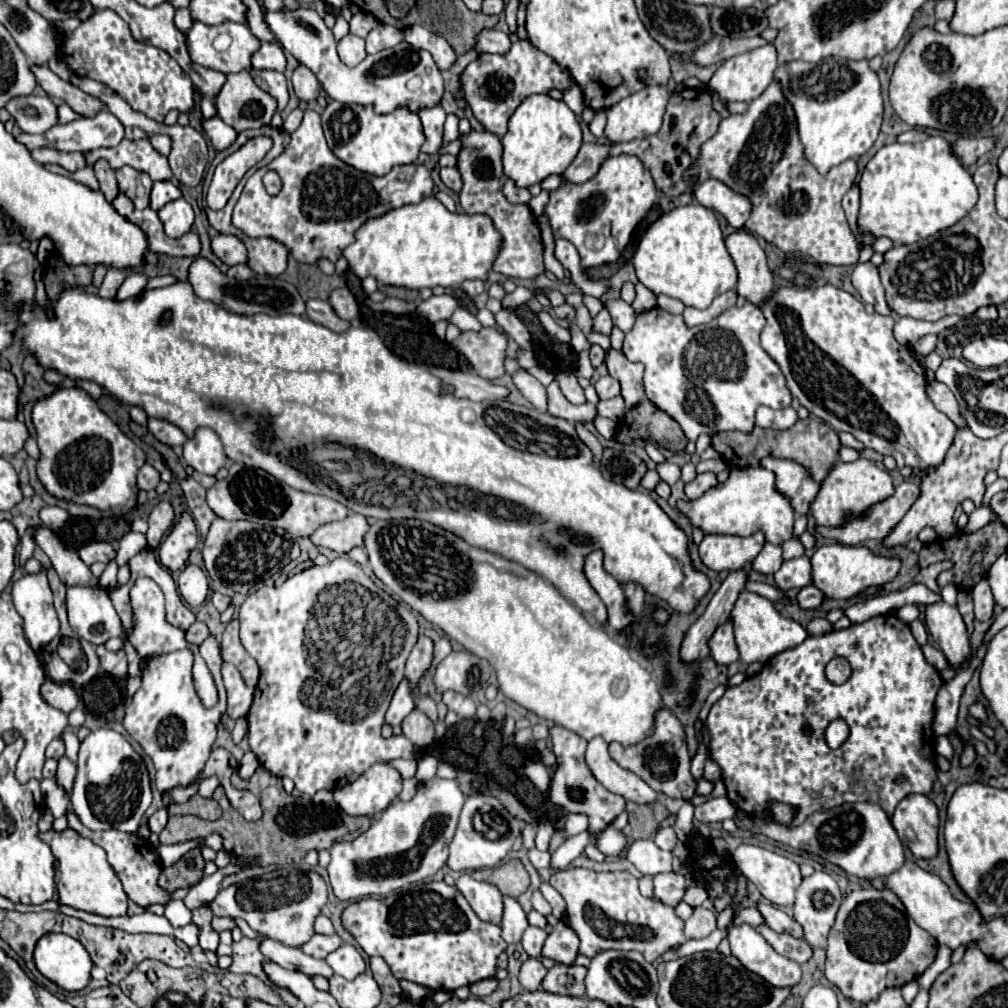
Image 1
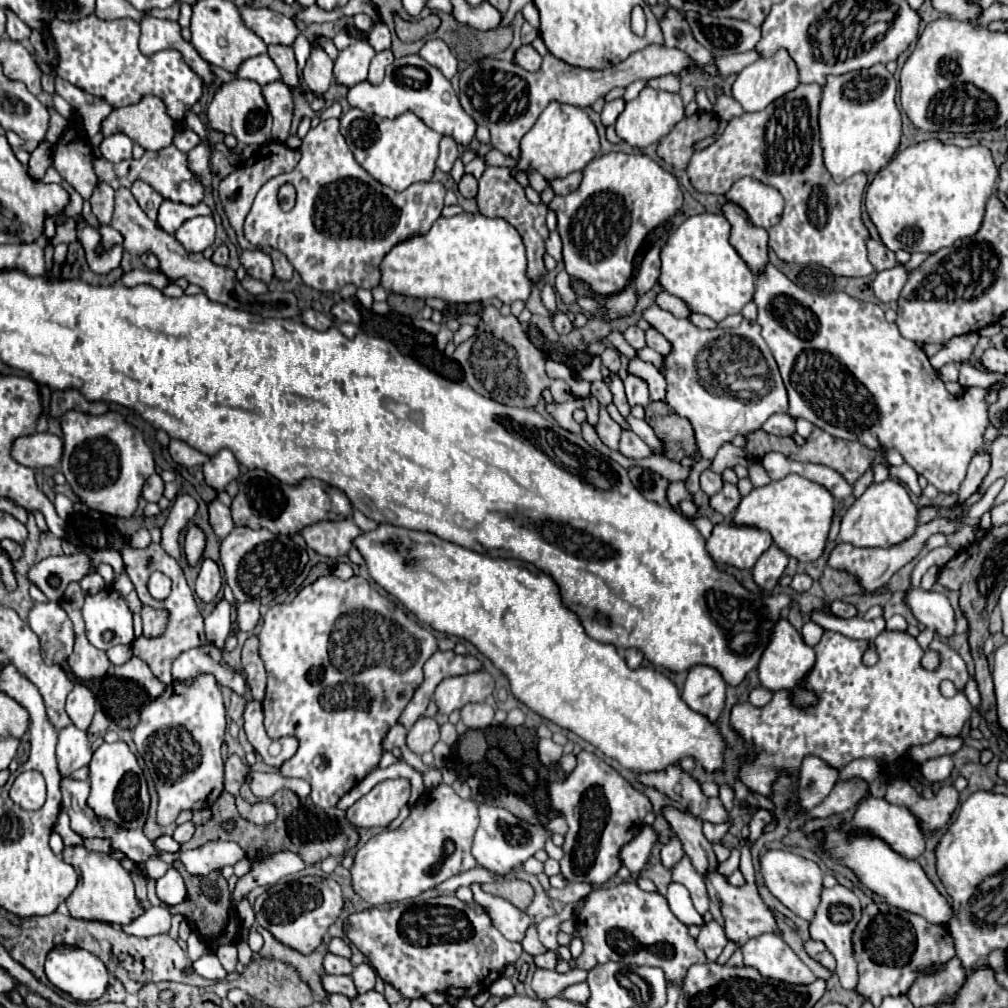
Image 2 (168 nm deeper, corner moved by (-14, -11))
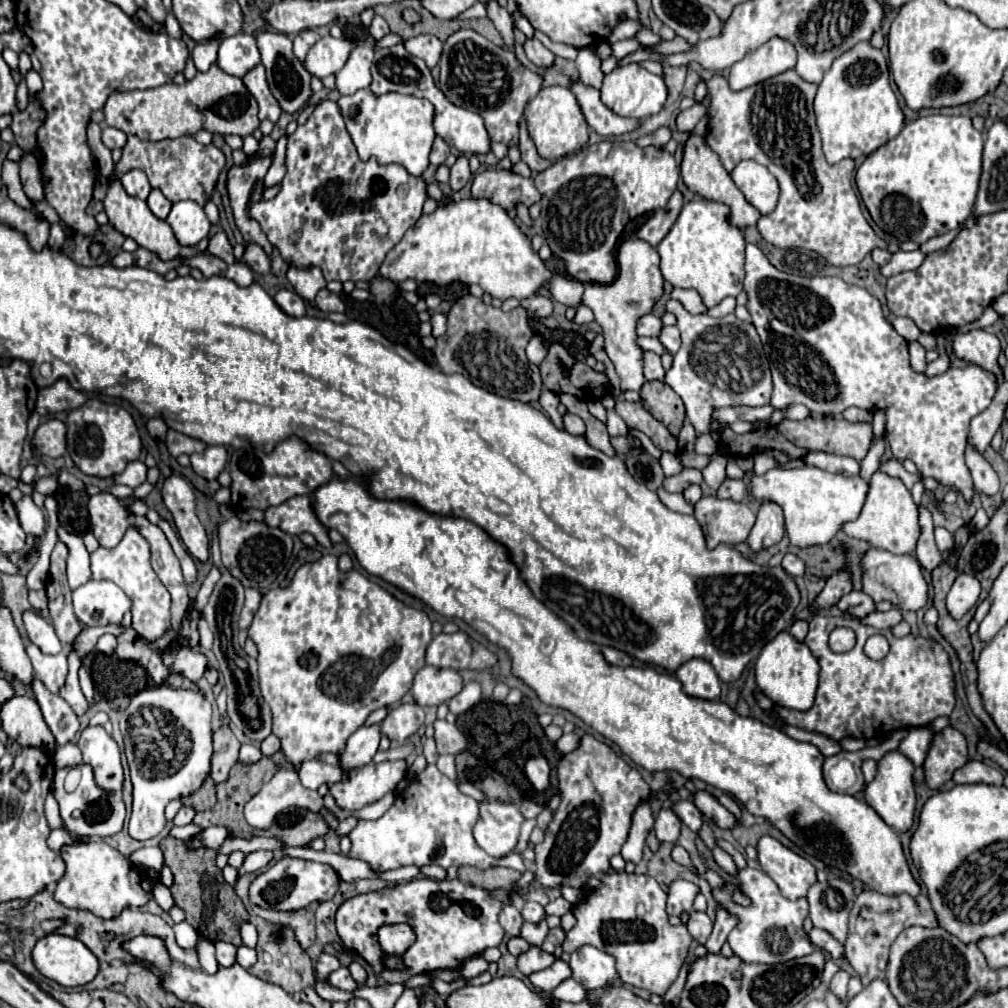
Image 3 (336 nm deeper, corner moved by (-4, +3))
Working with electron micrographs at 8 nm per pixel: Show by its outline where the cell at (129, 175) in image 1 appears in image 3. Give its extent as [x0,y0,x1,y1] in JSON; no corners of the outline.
[120,170,152,200]

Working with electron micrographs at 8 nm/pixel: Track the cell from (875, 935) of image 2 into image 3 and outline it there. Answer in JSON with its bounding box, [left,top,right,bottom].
[844,890,938,986]

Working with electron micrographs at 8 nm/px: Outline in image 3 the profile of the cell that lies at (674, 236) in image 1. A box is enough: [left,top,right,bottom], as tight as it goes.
[658,200,744,308]

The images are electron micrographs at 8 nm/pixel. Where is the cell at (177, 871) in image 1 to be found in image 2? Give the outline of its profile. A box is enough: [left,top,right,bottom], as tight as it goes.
[170,860,240,950]

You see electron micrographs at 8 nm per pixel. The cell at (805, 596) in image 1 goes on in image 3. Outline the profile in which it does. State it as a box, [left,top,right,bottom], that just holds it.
[836,590,876,618]

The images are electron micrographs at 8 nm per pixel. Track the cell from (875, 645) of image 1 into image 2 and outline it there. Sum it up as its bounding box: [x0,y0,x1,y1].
[732,630,972,796]

